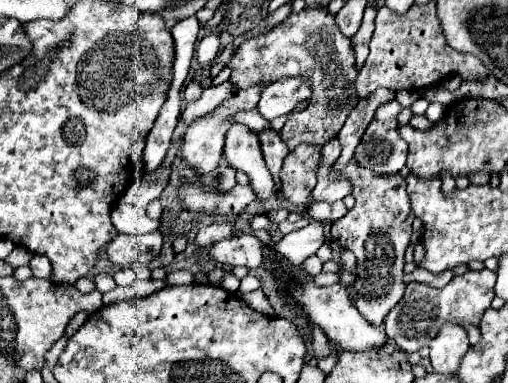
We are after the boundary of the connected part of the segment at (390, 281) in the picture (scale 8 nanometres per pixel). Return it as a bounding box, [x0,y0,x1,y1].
[331,89,415,325]

